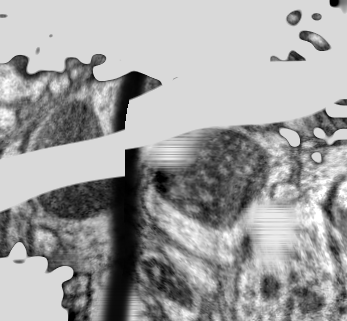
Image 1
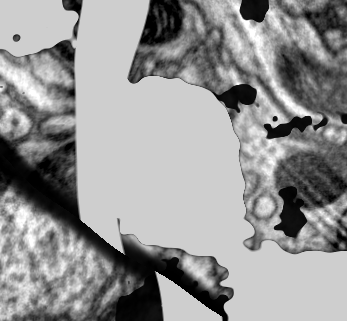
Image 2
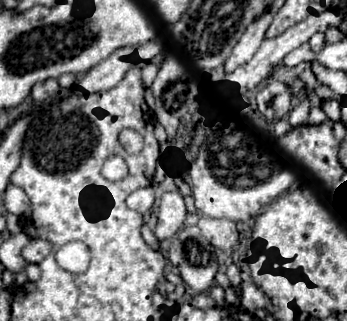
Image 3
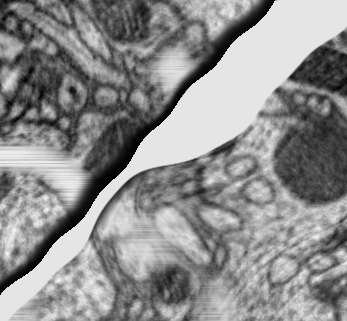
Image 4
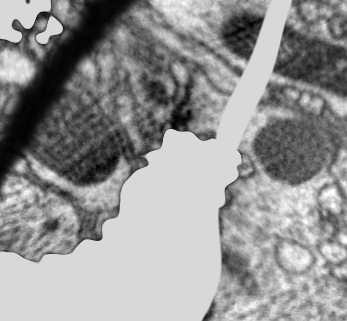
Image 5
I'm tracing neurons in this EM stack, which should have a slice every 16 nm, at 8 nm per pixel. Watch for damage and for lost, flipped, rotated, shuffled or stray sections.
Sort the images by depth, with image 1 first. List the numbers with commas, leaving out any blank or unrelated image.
1, 5, 2, 4, 3

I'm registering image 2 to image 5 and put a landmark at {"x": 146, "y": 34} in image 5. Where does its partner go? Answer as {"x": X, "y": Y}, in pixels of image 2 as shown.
{"x": 209, "y": 71}

